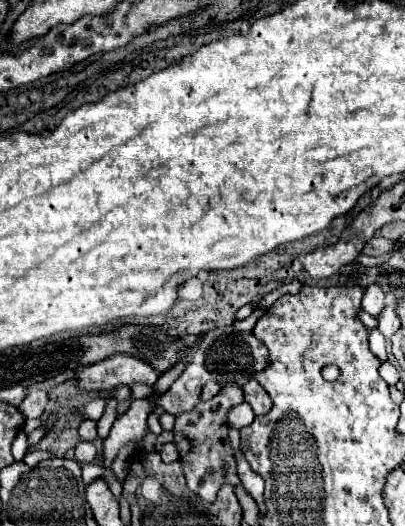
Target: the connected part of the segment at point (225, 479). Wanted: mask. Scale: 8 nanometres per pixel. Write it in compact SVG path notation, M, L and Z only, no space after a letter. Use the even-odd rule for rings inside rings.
M224 381L224 383L220 383L220 391L216 397L212 397L210 401L198 403L198 407L190 413L176 417L174 443L178 445L180 461L184 463L184 475L186 475L188 489L206 501L216 499L216 491L220 489L222 483L232 483L232 485L240 483L240 479L236 475L234 453L232 453L232 447L228 441L226 413L230 407L234 407L242 401L244 401L242 389L234 381Z

